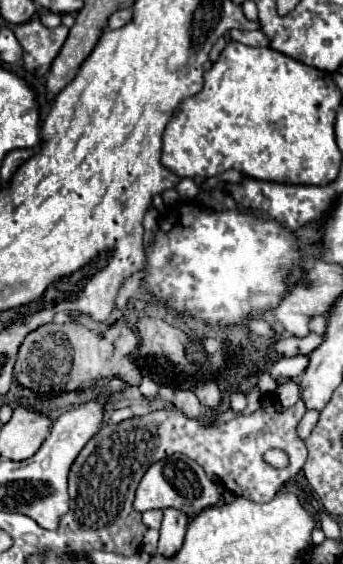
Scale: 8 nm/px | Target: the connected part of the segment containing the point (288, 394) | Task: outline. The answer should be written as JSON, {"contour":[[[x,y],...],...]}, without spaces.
{"contour":[[[289,380],[278,387],[276,397],[283,407],[291,407],[301,399],[300,386],[296,382]]]}

